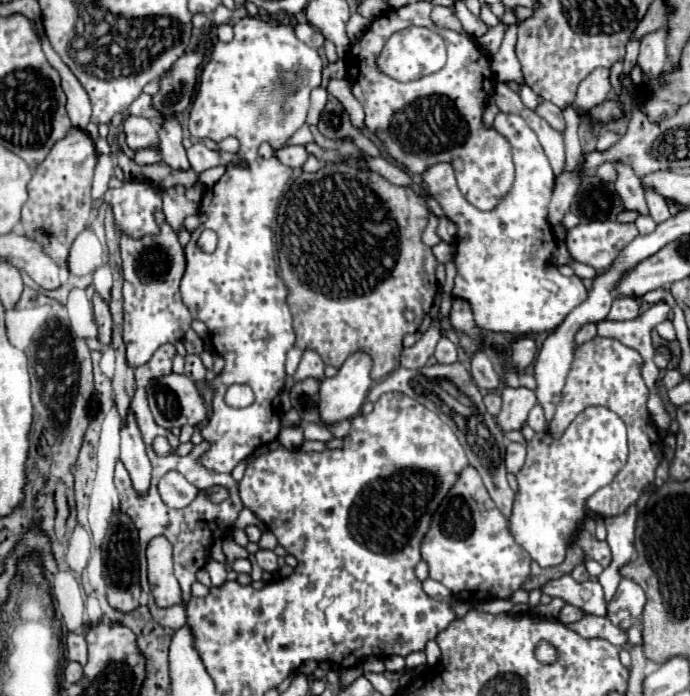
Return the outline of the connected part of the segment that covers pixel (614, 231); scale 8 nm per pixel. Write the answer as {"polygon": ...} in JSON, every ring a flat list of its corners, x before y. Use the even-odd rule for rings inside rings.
{"polygon":[[612,220,578,224,566,234,566,248,576,262,604,272,616,254,638,236,634,224,616,224]]}

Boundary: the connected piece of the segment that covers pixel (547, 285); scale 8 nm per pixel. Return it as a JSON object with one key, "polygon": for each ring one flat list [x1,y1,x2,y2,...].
{"polygon":[[498,114,494,120,494,128,504,134,512,146,514,154,514,166,516,166,516,178,512,184,512,190,500,200,500,204,494,210,482,212,474,208,460,192,454,170,448,164,432,166,432,170,426,170,422,174,422,180,428,184,430,194,440,202,444,214,458,226,456,236,456,286,454,296,464,298,470,302,474,320,482,330,490,332,508,332,514,336,524,336,530,332,550,332,562,324,562,320,586,298,586,286,578,276,562,276,556,266,550,264,550,254,556,246,552,228,546,220,546,206,552,196,554,188,554,174,548,164,548,158,536,138,536,134,530,130,530,126,524,122,522,116,516,114]]}

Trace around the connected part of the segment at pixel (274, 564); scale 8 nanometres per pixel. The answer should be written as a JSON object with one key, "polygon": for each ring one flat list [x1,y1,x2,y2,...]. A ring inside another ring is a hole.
{"polygon":[[258,550,256,564,266,572,276,572,278,570,278,556,272,550]]}

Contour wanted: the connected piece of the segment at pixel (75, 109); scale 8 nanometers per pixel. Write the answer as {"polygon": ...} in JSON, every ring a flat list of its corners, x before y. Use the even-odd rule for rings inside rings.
{"polygon":[[46,38,42,40,42,50,44,50,46,60,50,62,50,66,60,72,62,90,64,90,64,94,68,98,66,100,66,112,68,112,68,118,72,120,72,126,84,130,86,124,90,122,90,112,92,112,92,106,90,106,90,100,88,100,86,90,82,88,82,84,78,82,78,78,68,70,68,66,64,66,64,62,52,50,52,46,48,44]]}

